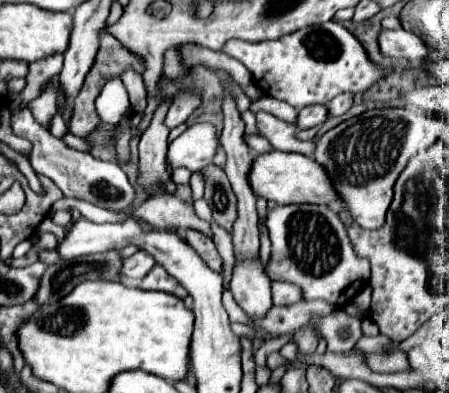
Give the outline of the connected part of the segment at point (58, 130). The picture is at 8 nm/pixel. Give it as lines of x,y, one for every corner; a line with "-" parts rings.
55,113
55,115
51,117
51,125
49,125
49,131
51,131
55,137
59,137
59,139
65,135
67,127
65,127
65,121
63,121
63,117
61,117
59,113

